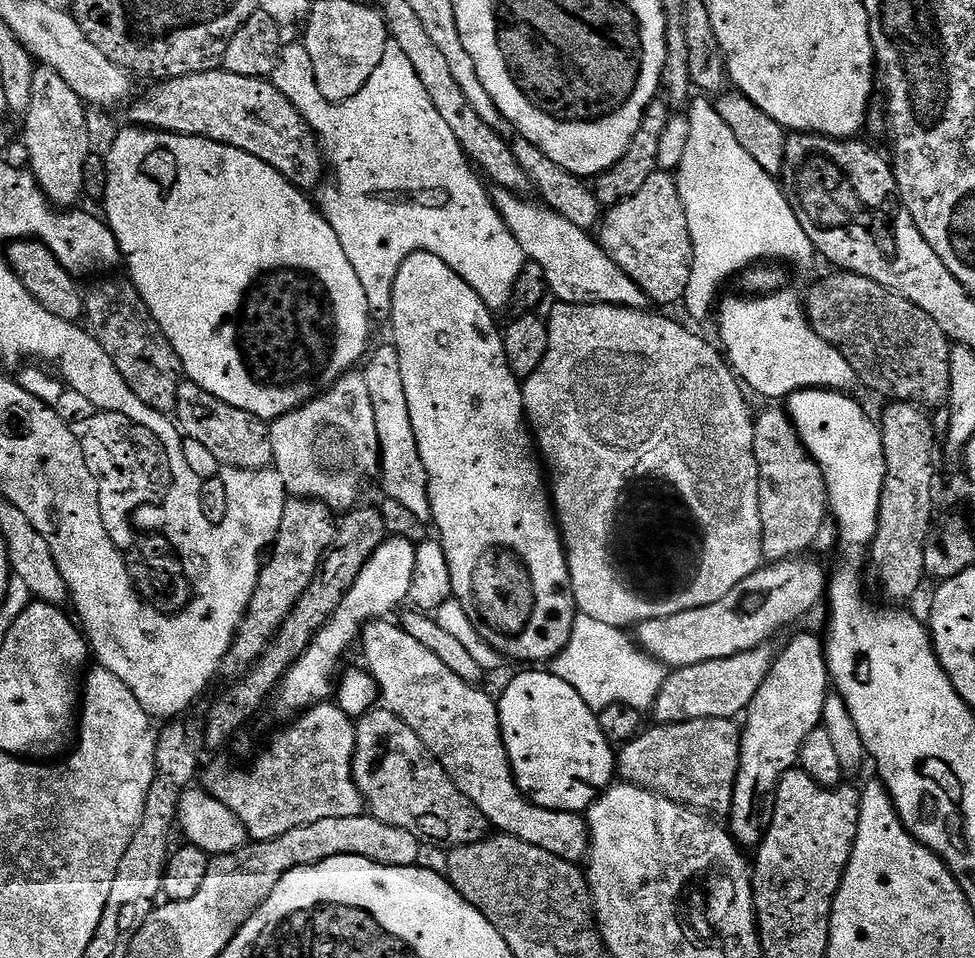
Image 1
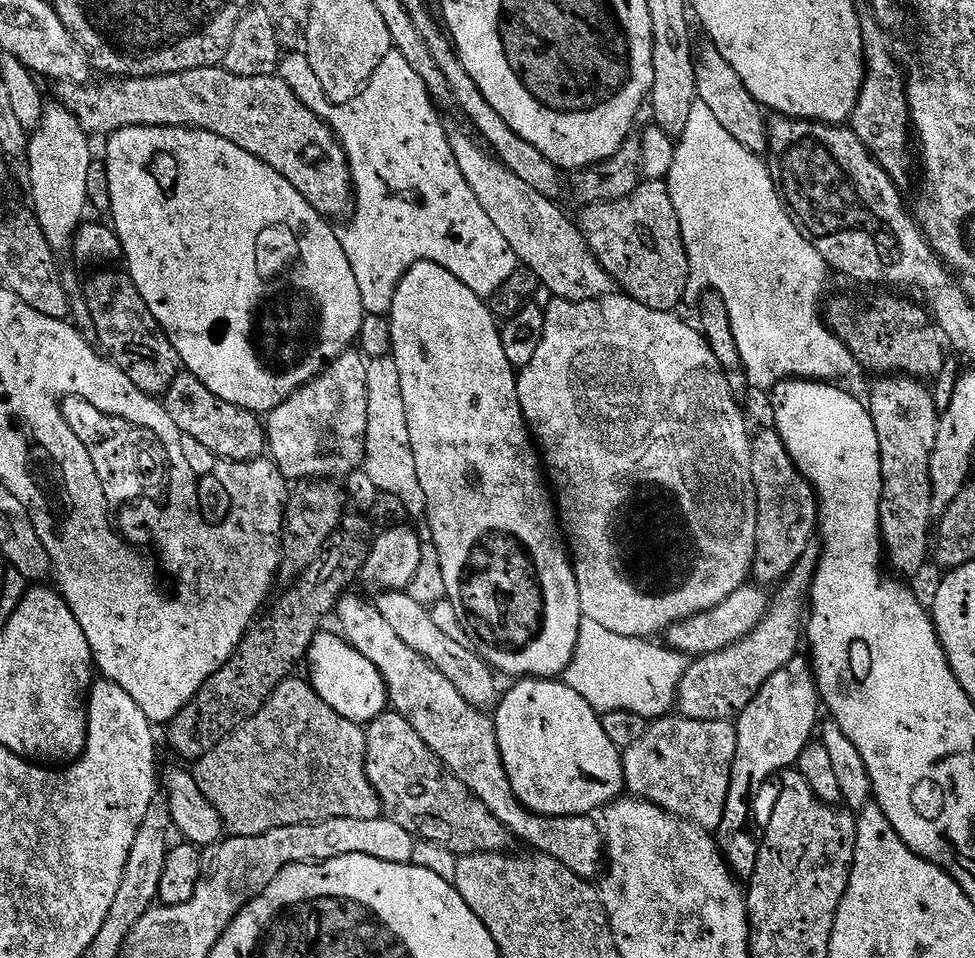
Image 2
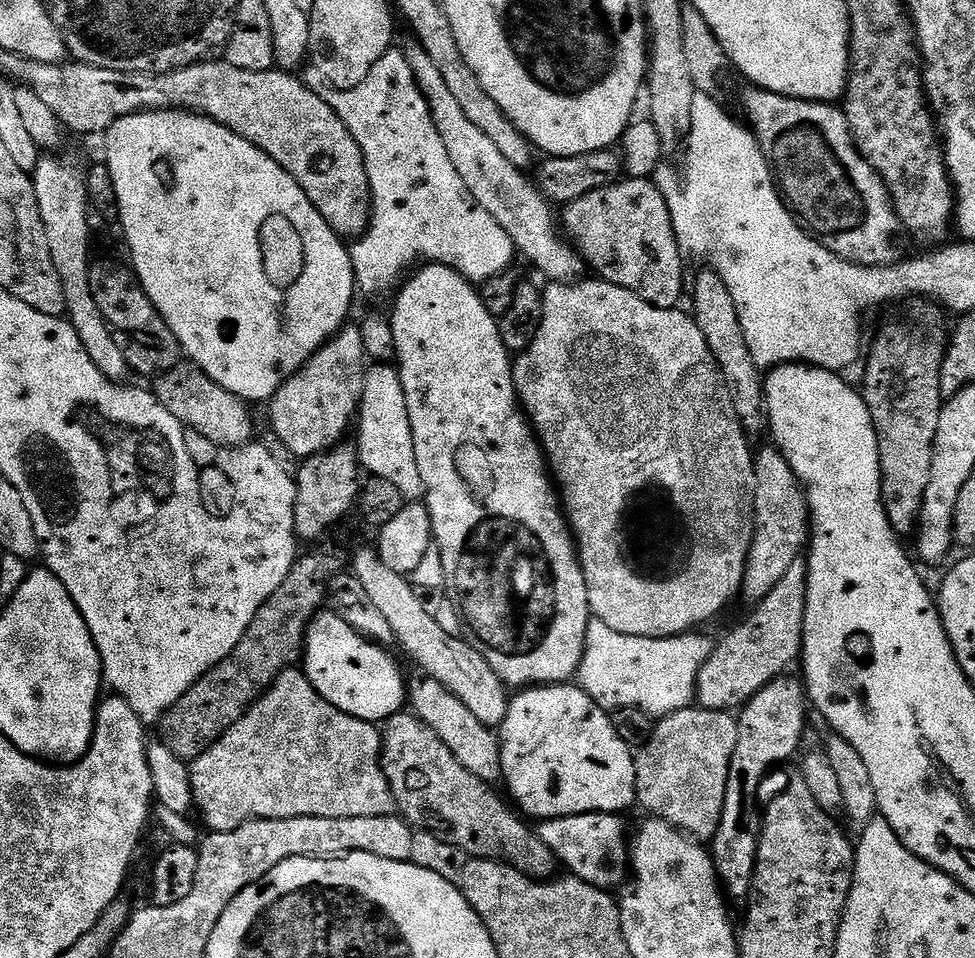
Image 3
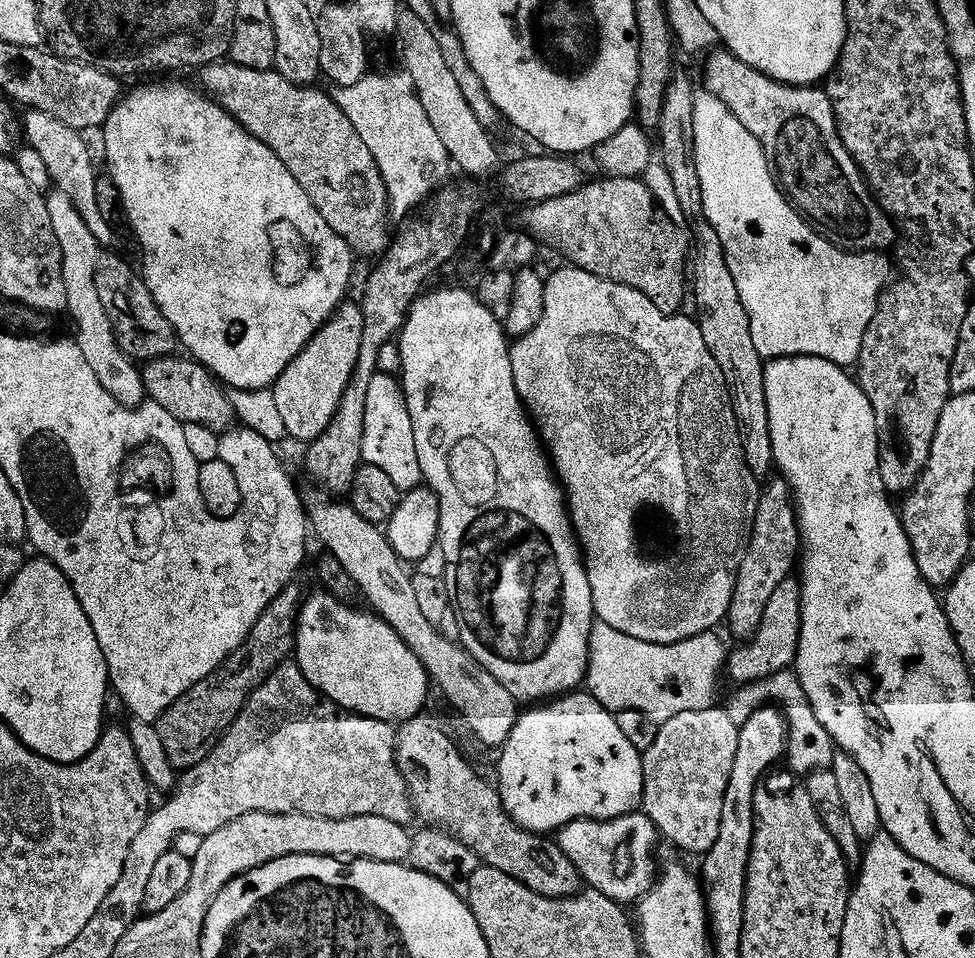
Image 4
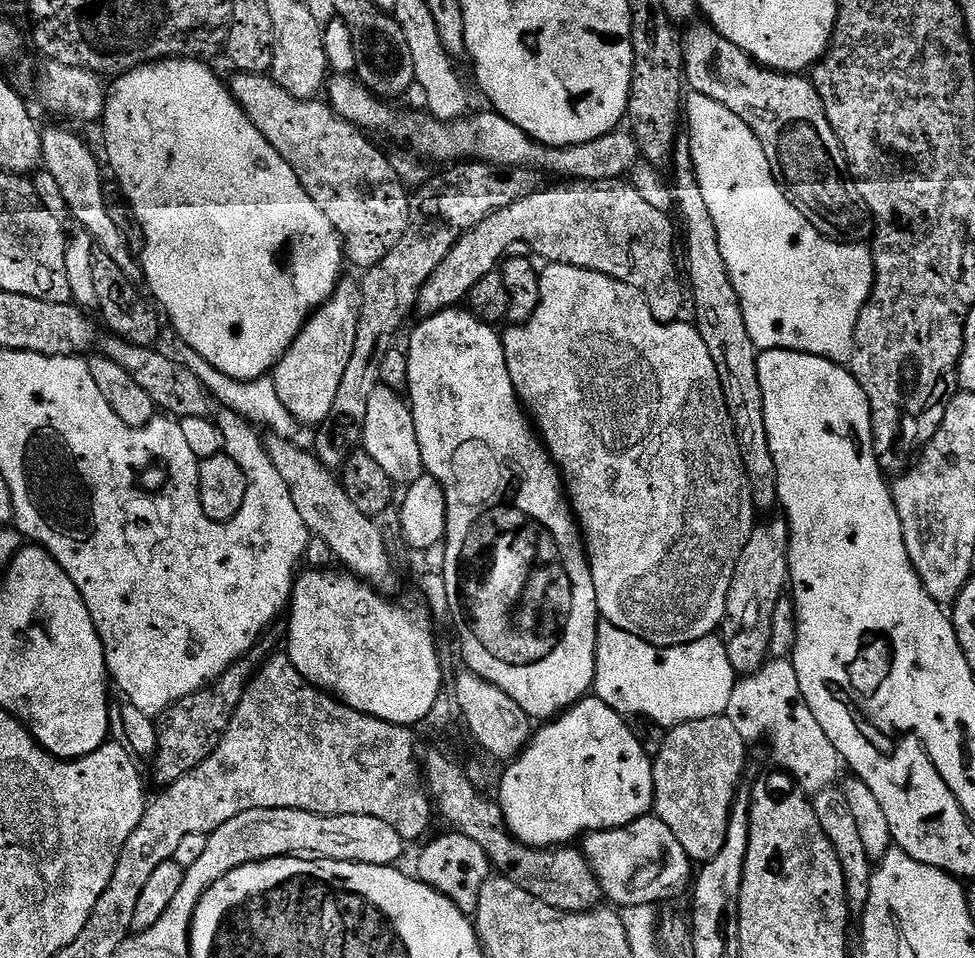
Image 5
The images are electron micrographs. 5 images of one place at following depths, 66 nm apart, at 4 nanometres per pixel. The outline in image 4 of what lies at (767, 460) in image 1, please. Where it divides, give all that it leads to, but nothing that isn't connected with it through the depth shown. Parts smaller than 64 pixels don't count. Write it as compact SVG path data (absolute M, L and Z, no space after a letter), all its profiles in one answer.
M783 478L769 479L763 485L760 494L752 537L744 551L742 566L738 570L726 621L726 628L737 636L737 641L747 641L756 633L756 627L762 622L762 614L766 614L766 605L770 603L770 597L773 596L774 590L778 590L778 582L793 575L801 552L800 519L796 517L792 487Z

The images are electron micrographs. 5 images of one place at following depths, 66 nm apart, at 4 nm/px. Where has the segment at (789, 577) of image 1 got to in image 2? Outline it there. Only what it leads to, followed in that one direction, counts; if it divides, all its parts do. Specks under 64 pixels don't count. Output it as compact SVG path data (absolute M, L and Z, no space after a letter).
M749 582L738 590L734 590L734 594L730 594L730 598L726 598L726 602L718 602L718 606L714 606L702 614L694 614L690 618L680 620L667 629L667 647L674 652L683 652L685 655L695 658L721 652L726 646L736 644L742 638L746 638L746 634L750 634L754 630L754 626L758 626L758 622L762 622L762 618L768 613L770 596L763 591L767 592L763 587Z

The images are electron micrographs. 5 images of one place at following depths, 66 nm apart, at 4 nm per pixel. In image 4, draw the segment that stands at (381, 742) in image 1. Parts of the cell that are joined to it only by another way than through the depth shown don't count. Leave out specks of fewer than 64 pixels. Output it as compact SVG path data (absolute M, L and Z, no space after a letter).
M418 715L413 720L405 720L399 725L396 738L396 765L404 776L408 786L408 793L412 795L412 806L417 817L425 821L427 827L445 832L468 846L477 855L481 865L502 870L502 874L510 874L522 886L534 890L536 894L542 894L548 898L566 898L575 896L581 891L582 881L574 862L562 854L559 843L555 839L539 832L528 832L525 828L519 828L513 822L512 816L504 809L504 803L499 791L492 788L472 769L472 764L460 753L460 748L439 728L436 724L424 720L423 715Z

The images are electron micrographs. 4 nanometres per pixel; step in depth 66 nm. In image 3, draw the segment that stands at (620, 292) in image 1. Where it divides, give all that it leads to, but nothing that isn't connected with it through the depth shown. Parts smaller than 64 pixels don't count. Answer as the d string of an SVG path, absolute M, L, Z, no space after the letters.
M411 43L403 45L404 57L410 62L410 70L414 70L414 78L426 98L434 126L442 137L442 146L446 146L446 154L450 154L450 162L454 162L454 170L458 170L458 178L462 178L474 203L486 210L506 234L510 234L513 249L519 255L521 252L542 275L549 276L549 281L575 282L581 279L586 272L584 257L562 235L557 213L556 216L552 213L553 205L541 194L539 187L533 181L531 184L524 177L527 175L514 166L514 162L498 151L492 139L486 138L478 126L471 124L452 91L446 90L446 82L430 54L420 43Z

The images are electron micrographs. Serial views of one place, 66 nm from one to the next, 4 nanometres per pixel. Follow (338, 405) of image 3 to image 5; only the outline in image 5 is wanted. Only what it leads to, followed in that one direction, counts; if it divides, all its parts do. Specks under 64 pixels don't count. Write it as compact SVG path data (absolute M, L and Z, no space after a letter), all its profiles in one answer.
M341 279L332 296L313 312L294 338L286 354L276 363L270 377L286 410L301 425L319 426L328 419L330 406L338 395L342 373L354 354L354 337L358 334L358 314L362 310L362 290L354 279Z

